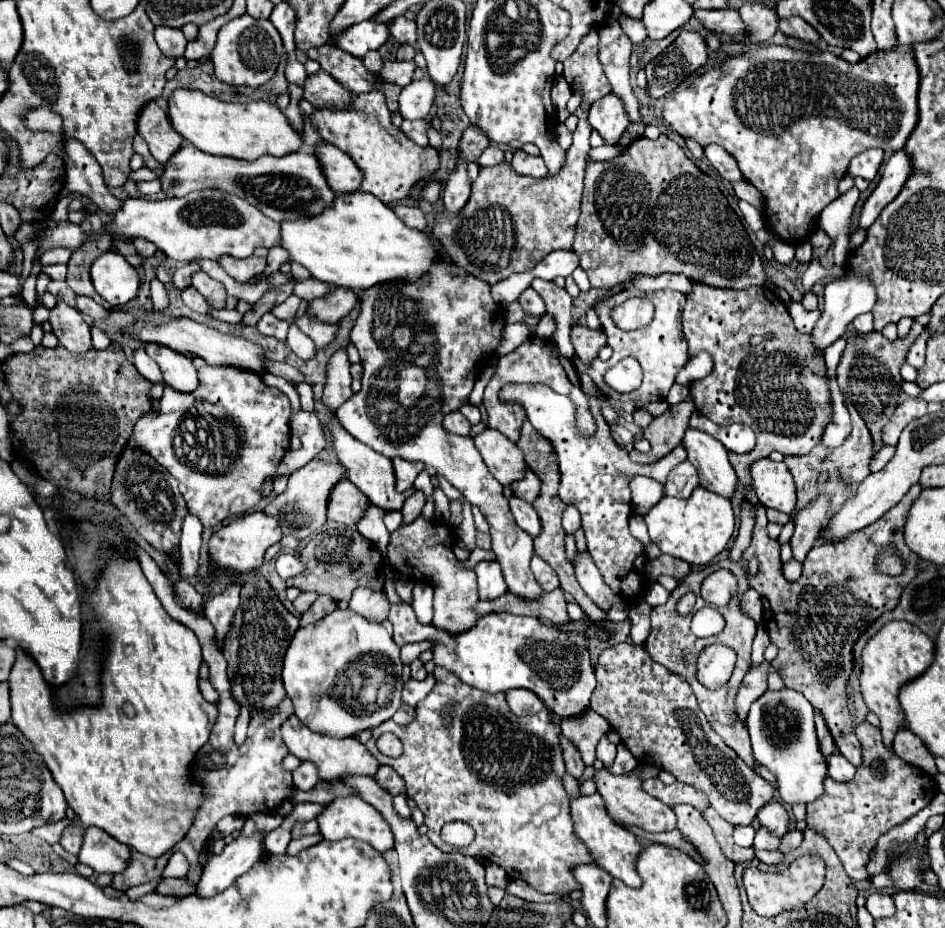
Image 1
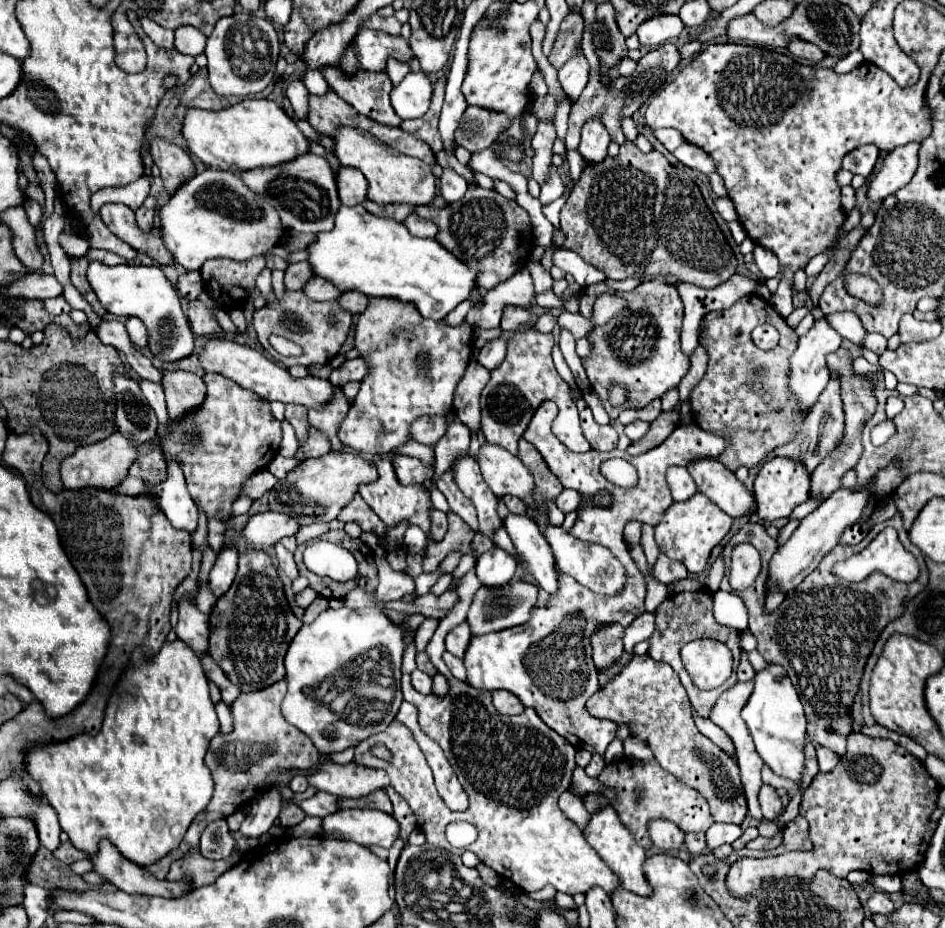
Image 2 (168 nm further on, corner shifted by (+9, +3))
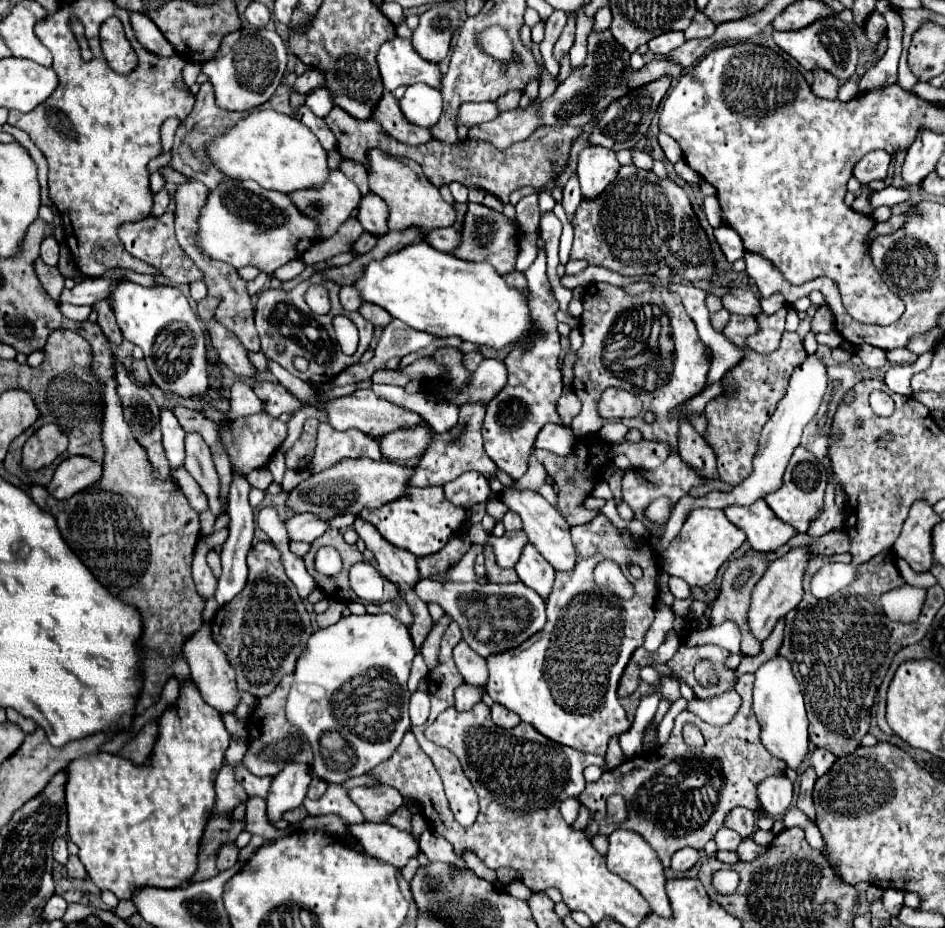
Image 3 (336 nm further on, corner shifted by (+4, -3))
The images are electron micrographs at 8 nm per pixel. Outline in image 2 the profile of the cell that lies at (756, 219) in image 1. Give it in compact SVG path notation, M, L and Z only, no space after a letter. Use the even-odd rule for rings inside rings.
M727 197L715 199L715 207L717 207L717 211L721 213L721 217L723 217L725 221L737 221L737 219L739 219L739 217L737 217L737 211L735 211L735 205L733 205L731 199L727 199Z

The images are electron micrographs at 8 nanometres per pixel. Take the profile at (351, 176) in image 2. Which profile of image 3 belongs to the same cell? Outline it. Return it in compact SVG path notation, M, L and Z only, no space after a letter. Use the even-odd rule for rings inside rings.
M368 193L366 197L362 197L356 219L360 221L364 231L376 237L382 237L388 233L388 205L384 205L384 201L374 193Z

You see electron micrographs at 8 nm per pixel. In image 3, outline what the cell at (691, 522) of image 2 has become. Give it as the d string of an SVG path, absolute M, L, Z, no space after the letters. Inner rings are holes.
M694 509L680 535L670 543L670 547L660 555L660 567L668 575L684 579L690 587L706 587L716 579L718 569L726 563L726 559L742 547L746 541L746 533L732 525L724 511L720 509Z

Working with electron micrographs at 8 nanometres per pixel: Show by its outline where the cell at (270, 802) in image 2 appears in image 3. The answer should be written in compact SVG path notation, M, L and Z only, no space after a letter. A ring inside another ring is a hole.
M288 763L272 781L268 793L268 821L276 823L282 819L284 811L302 805L308 785L312 781L312 769L306 763Z

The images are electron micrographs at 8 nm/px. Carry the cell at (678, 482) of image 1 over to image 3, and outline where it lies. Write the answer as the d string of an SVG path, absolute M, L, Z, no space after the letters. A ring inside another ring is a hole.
M810 355L790 377L790 385L788 385L788 393L786 397L778 403L778 409L776 413L770 417L770 421L764 425L762 429L762 437L760 437L760 447L758 447L758 453L756 453L756 459L754 459L754 471L748 479L744 479L738 487L734 487L730 493L724 493L724 491L710 491L708 495L700 497L700 499L692 499L690 495L682 497L678 501L678 505L674 507L672 511L672 519L668 521L666 525L666 531L664 535L660 537L660 547L666 549L672 541L672 537L676 537L680 533L680 527L686 519L686 515L692 511L692 509L698 509L698 507L710 507L710 509L726 509L730 505L742 505L742 507L748 507L752 505L754 501L758 499L764 499L768 493L774 493L776 489L780 489L782 485L782 475L784 475L784 469L792 457L792 451L800 445L800 435L802 435L802 429L810 423L810 419L816 415L816 409L826 393L826 385L828 385L828 377L826 377L826 367L818 361L816 355Z

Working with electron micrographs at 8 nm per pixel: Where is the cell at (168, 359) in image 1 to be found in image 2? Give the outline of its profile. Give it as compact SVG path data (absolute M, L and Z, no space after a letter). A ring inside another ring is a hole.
M183 369L163 371L163 389L167 399L167 409L173 419L181 419L185 413L197 409L205 397L203 379Z

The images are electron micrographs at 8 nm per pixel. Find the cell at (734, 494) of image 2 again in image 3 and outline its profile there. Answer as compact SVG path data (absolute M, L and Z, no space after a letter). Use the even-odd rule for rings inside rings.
M764 499L756 501L750 507L728 507L724 513L734 525L740 525L752 549L760 553L774 553L796 535L796 529L780 521Z

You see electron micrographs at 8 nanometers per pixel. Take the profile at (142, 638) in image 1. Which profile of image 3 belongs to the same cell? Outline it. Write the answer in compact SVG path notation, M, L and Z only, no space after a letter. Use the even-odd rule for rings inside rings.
M190 681L180 691L178 707L166 709L158 727L160 735L152 755L140 767L118 755L96 753L72 761L66 769L68 837L80 847L78 857L84 863L90 881L100 891L112 891L118 899L132 899L132 893L138 887L176 889L192 883L200 841L216 801L214 779L224 763L224 751L230 743L222 715L202 701L200 691Z

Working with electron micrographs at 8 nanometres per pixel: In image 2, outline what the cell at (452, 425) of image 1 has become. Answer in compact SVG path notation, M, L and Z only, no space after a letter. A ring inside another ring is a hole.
M421 417L411 425L411 437L423 445L435 445L447 431L445 417Z

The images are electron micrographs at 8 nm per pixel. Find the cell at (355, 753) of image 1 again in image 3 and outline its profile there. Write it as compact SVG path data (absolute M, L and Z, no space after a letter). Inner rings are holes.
M388 785L354 787L350 789L350 799L360 807L366 821L370 823L386 823L390 813L404 805L402 795Z

